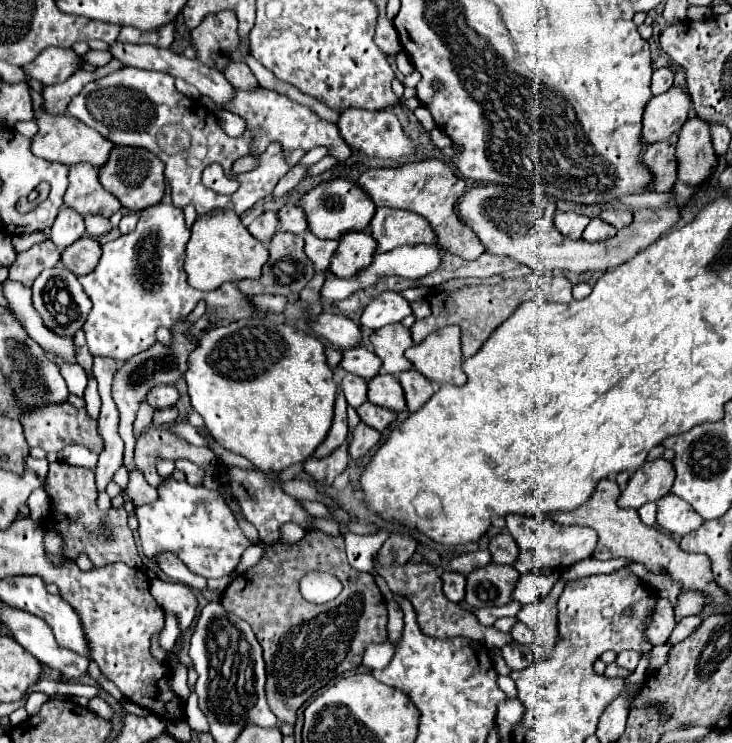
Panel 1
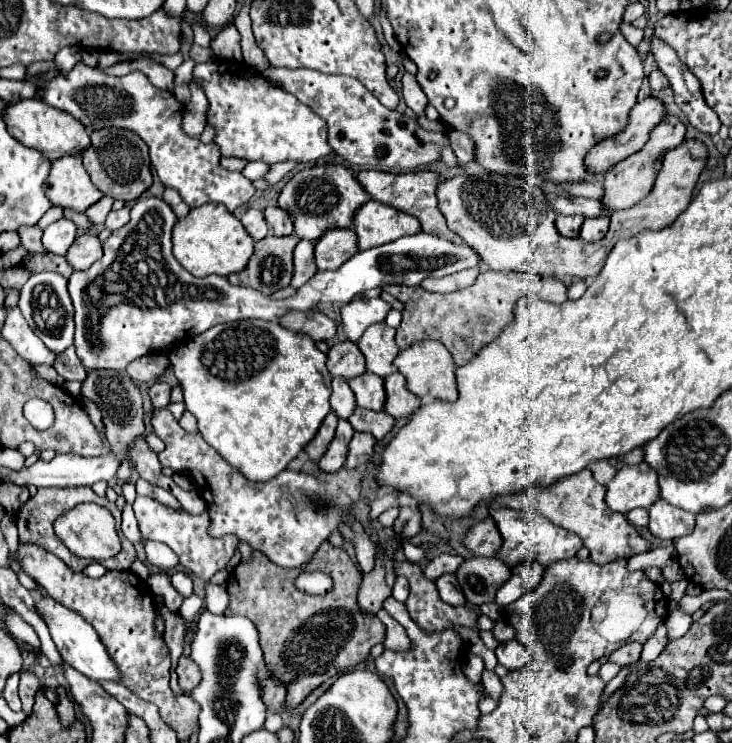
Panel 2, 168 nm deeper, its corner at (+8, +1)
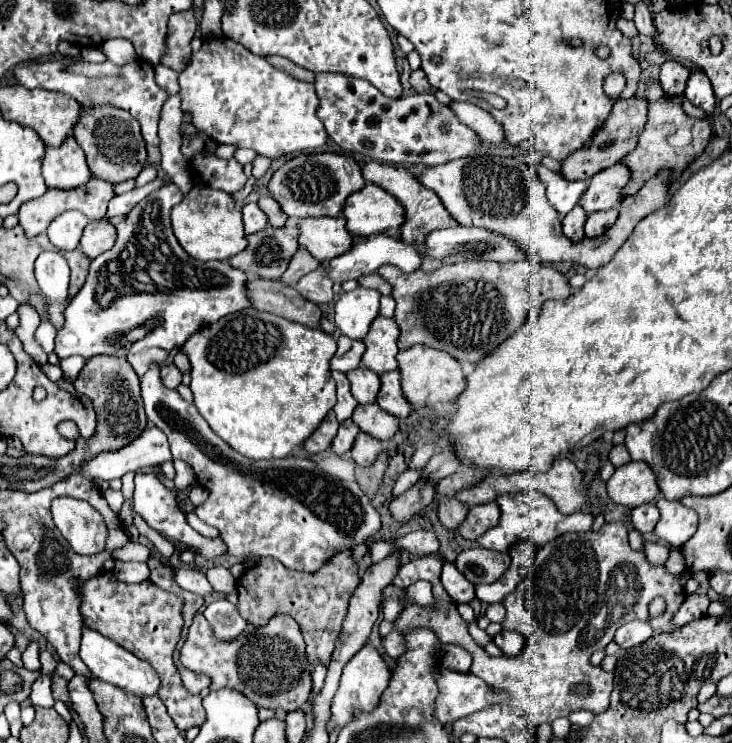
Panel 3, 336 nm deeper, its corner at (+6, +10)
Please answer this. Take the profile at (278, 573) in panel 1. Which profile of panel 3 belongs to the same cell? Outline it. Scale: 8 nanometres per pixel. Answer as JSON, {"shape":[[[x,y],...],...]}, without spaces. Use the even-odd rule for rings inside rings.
{"shape":[[[340,552],[332,558],[320,572],[292,572],[284,568],[278,560],[264,558],[254,568],[246,570],[238,580],[238,612],[254,626],[266,624],[274,614],[294,616],[300,624],[306,640],[308,660],[312,664],[328,664],[334,642],[340,634],[342,620],[348,610],[348,600],[356,586],[360,584],[358,566],[352,562],[350,552]]]}

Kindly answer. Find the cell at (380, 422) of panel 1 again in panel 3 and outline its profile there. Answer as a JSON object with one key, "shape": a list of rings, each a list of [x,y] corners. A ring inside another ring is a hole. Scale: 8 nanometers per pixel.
{"shape":[[[378,404],[356,406],[352,420],[362,432],[366,432],[378,440],[390,440],[398,430],[396,416],[384,412]]]}

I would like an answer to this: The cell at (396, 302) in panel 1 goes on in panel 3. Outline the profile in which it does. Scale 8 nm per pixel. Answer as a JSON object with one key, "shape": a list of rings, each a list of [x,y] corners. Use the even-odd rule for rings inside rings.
{"shape":[[[358,286],[356,290],[342,294],[336,300],[336,326],[342,336],[352,340],[362,340],[372,320],[378,316],[380,294],[376,290],[368,290]]]}

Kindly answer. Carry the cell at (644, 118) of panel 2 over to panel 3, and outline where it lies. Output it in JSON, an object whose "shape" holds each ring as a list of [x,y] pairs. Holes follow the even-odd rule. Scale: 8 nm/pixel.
{"shape":[[[628,98],[628,100],[616,100],[608,120],[604,122],[604,126],[592,136],[592,146],[582,146],[580,150],[572,152],[568,156],[568,160],[562,162],[560,174],[566,180],[588,180],[594,174],[598,174],[600,170],[616,164],[622,160],[622,156],[626,156],[628,152],[632,152],[632,148],[636,148],[636,140],[644,128],[644,120],[646,120],[646,112],[648,112],[648,102],[644,98]]]}

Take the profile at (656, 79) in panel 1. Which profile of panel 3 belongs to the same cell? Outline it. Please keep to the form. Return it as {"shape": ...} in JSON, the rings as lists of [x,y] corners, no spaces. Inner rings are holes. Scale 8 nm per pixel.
{"shape":[[[666,60],[660,66],[660,84],[666,94],[672,94],[672,96],[682,94],[686,88],[688,76],[690,76],[690,70],[676,60]]]}

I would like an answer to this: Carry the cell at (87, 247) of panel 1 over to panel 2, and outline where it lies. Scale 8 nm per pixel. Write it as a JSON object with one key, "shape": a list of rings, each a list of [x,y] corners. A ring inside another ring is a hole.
{"shape":[[[82,233],[76,237],[72,247],[66,253],[66,261],[72,265],[72,269],[88,269],[94,261],[102,257],[102,243],[92,233]]]}

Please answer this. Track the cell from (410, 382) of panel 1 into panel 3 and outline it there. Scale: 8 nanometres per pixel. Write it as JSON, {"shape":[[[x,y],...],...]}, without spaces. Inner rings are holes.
{"shape":[[[384,372],[380,376],[380,392],[376,396],[376,404],[388,414],[404,420],[410,414],[410,404],[402,394],[398,372]]]}

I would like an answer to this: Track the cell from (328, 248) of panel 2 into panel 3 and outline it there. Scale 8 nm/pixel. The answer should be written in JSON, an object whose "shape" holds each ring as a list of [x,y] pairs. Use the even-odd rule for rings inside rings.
{"shape":[[[300,218],[298,242],[318,262],[328,262],[352,248],[352,234],[346,230],[346,220],[336,218]]]}

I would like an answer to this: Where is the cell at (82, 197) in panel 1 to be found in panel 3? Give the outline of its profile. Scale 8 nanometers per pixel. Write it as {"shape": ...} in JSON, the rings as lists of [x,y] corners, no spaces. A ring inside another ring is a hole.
{"shape":[[[68,136],[58,148],[46,148],[42,158],[42,176],[48,188],[78,188],[90,180],[84,150],[74,136]]]}

